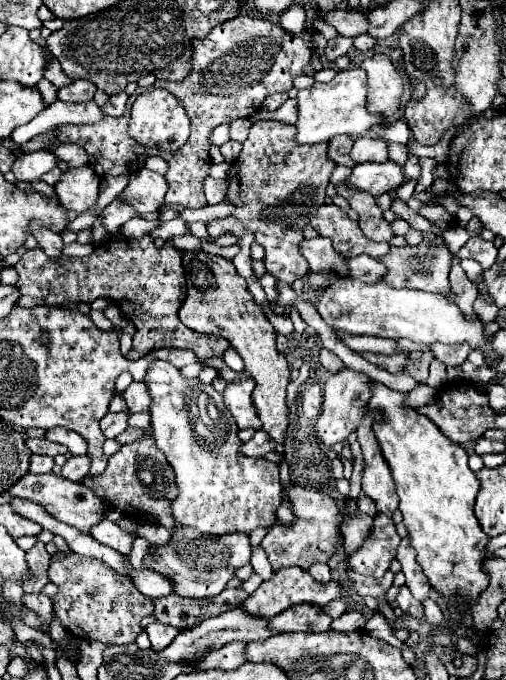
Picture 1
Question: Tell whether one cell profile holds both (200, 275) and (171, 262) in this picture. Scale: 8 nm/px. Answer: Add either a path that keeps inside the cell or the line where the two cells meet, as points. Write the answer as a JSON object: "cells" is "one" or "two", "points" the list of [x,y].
{"cells":"two","points":[[182,251],[182,264],[187,278],[187,290],[185,300],[181,305],[181,309],[179,309],[179,319],[185,327],[192,329]]}

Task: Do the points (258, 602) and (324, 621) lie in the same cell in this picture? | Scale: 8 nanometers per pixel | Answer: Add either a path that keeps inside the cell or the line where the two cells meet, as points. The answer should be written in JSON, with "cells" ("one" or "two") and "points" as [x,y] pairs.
{"cells":"two","points":[[270,620],[275,615],[280,615],[283,611],[297,605],[309,604],[322,608]]}

